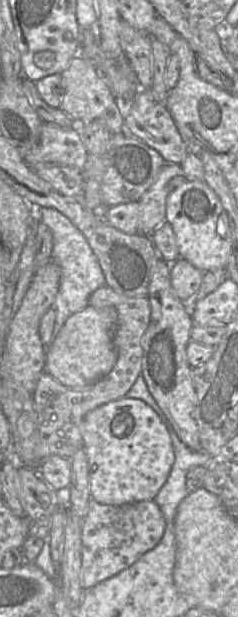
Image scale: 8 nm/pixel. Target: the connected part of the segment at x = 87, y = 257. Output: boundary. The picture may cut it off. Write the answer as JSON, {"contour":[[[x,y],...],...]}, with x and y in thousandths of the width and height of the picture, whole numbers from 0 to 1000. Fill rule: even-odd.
{"contour":[[[147,337],[168,360],[193,363],[223,382],[223,421],[252,434],[252,464],[223,499],[235,519],[223,549],[282,517],[374,494],[382,476],[445,462],[441,446],[416,423],[353,379],[265,345],[227,337]]]}

